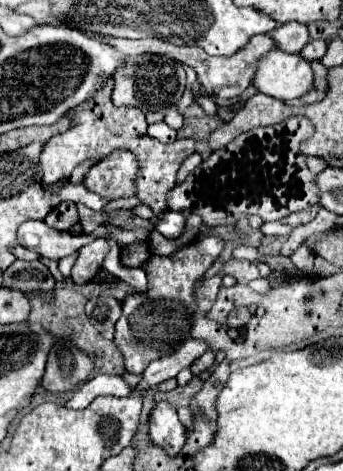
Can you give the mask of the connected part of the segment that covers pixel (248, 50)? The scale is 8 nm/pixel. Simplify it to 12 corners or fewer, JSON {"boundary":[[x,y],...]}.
{"boundary":[[89,34],[121,54],[163,54],[195,68],[209,96],[235,98],[253,80],[257,60],[275,48],[253,36],[233,56],[197,46]]}

